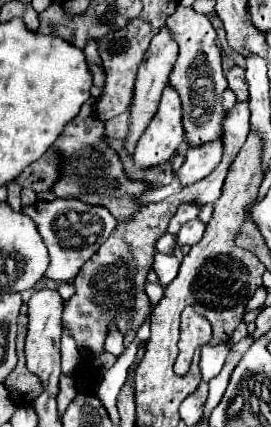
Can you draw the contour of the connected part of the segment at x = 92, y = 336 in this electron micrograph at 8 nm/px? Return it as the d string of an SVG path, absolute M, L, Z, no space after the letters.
M237 103L231 111L227 123L225 123L225 151L221 163L201 179L199 183L193 183L191 187L185 187L181 193L167 197L159 203L145 205L129 223L119 223L111 237L99 247L99 251L81 267L79 275L73 279L75 295L65 301L63 309L63 329L71 333L77 347L85 357L95 359L103 355L103 339L107 339L107 323L115 323L119 331L125 335L127 331L139 331L139 327L145 323L145 319L151 315L151 301L145 293L147 273L153 267L153 259L157 253L157 241L163 233L167 233L169 219L175 215L179 203L195 201L199 205L215 203L221 195L221 187L225 181L225 175L243 147L247 135L249 135L249 107L247 103Z

